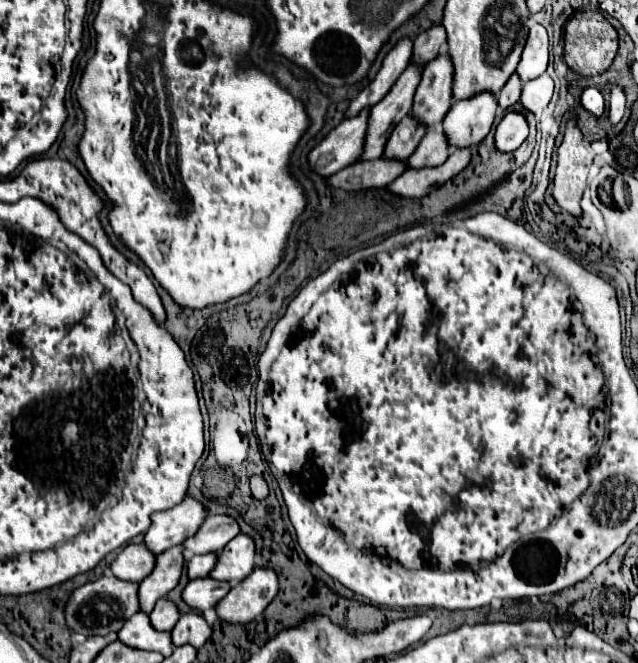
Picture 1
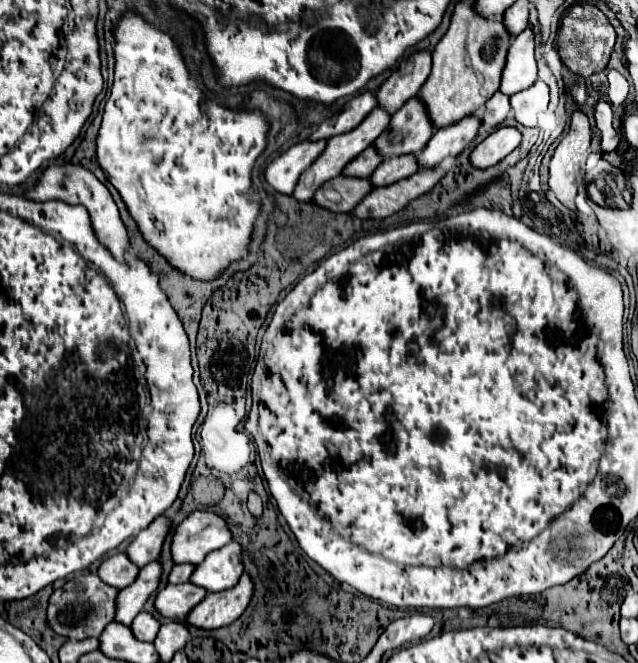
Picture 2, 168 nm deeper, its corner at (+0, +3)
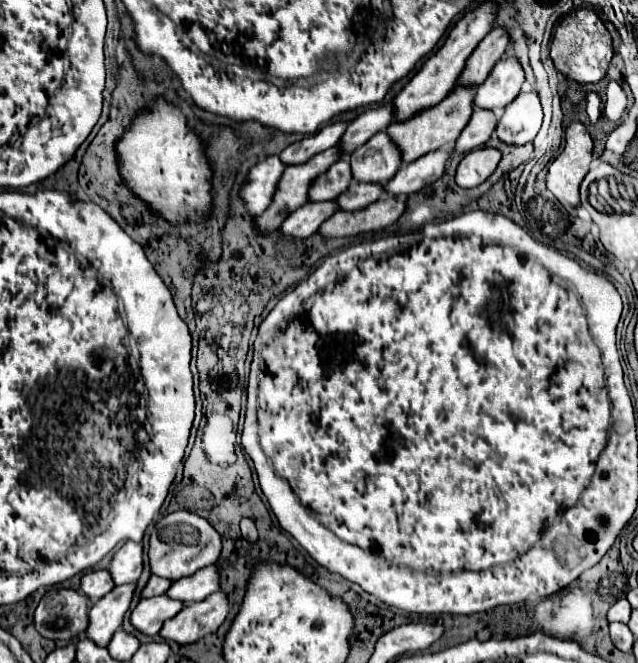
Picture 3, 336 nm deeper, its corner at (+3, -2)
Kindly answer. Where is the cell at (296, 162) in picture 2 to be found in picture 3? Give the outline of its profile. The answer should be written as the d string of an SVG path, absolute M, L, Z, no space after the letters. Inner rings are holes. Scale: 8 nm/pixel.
M270 155L250 169L240 195L252 215L262 215L270 207L284 169L286 165L278 155Z

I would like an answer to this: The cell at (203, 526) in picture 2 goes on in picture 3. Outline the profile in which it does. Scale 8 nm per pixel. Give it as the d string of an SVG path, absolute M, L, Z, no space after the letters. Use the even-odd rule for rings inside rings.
M174 511L162 517L152 527L148 559L154 575L178 581L186 575L192 575L200 567L216 563L220 557L220 551L222 551L222 535L210 525L208 519L192 511Z

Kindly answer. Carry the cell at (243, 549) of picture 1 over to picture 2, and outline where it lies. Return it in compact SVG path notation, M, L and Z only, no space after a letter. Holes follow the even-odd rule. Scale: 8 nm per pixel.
M231 540L221 550L207 554L205 562L195 566L189 582L205 588L207 592L221 592L237 584L241 574L243 574L241 546L235 540Z

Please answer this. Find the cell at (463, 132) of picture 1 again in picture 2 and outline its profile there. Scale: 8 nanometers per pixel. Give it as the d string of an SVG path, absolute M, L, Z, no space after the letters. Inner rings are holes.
M473 116L463 118L461 122L447 126L443 130L437 130L433 138L429 138L425 150L417 156L417 166L421 168L435 168L439 162L443 162L449 156L459 156L463 148L477 136L481 122Z

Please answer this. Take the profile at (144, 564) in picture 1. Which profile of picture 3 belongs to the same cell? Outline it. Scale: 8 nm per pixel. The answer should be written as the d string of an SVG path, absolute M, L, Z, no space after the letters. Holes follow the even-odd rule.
M98 569L98 571L90 571L82 577L82 587L80 591L84 595L88 595L92 601L94 599L102 599L104 595L108 595L114 589L114 581L110 571L106 569Z

